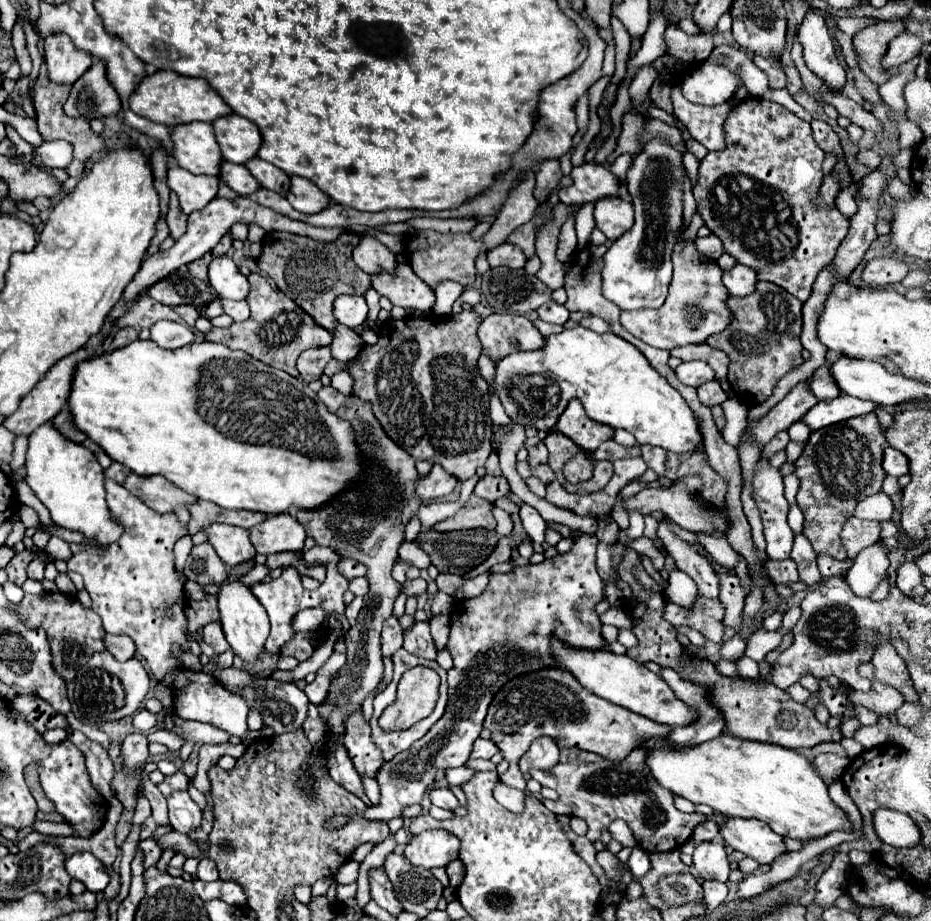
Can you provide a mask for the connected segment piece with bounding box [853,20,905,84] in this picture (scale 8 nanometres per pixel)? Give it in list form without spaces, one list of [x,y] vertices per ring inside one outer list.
[[[877,20],[853,36],[853,48],[855,48],[857,60],[861,64],[861,70],[875,84],[887,82],[887,74],[885,74],[885,68],[881,66],[881,58],[887,52],[889,42],[895,36],[899,36],[903,30],[905,30],[905,26],[901,22]]]

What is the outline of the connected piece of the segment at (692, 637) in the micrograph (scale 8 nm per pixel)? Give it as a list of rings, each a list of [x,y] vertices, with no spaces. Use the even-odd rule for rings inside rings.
[[[678,626],[675,628],[678,633],[685,634],[693,645],[701,648],[705,647],[706,640],[700,632],[697,632],[696,630],[684,626]]]

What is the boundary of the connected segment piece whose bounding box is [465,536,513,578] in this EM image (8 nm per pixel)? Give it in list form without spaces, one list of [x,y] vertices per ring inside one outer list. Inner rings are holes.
[[[505,536],[505,538],[501,538],[499,540],[499,544],[497,544],[497,548],[493,550],[493,554],[481,564],[481,566],[477,566],[477,568],[473,568],[473,572],[469,572],[465,578],[475,578],[475,576],[479,576],[479,574],[483,574],[483,572],[487,572],[491,566],[495,566],[495,564],[499,564],[499,562],[507,562],[509,558],[511,558],[511,536]]]

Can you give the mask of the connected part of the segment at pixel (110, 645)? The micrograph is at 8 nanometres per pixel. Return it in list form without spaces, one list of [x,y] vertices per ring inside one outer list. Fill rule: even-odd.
[[[105,634],[105,648],[119,660],[125,662],[135,656],[135,644],[129,636],[117,636],[117,634]]]

